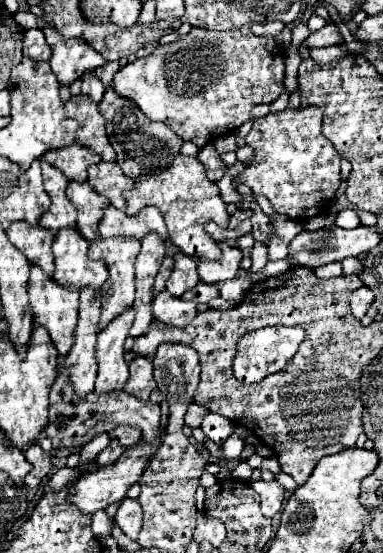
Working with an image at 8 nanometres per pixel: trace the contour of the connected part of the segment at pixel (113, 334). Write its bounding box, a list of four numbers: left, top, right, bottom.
[96,306,134,392]

